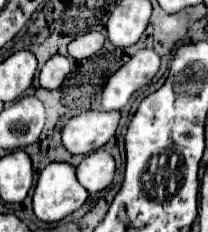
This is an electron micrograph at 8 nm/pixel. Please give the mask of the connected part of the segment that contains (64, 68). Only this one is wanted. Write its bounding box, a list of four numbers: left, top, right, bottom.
[39,56,71,90]

